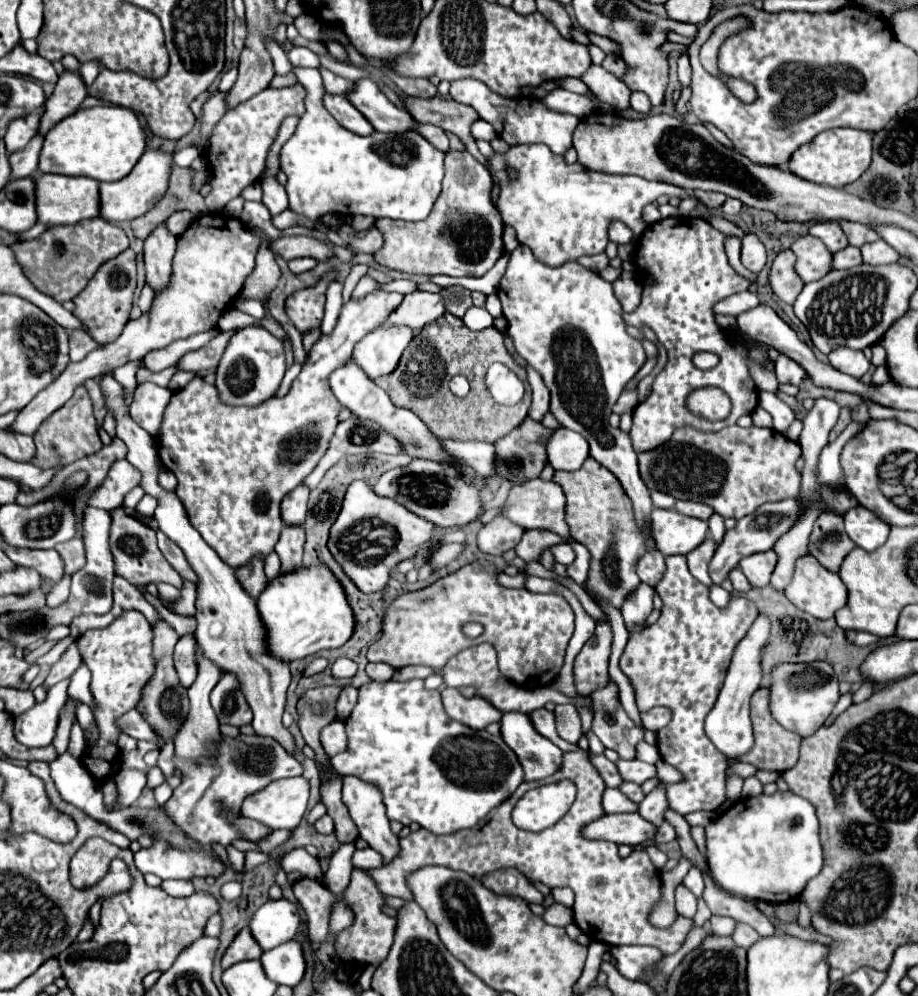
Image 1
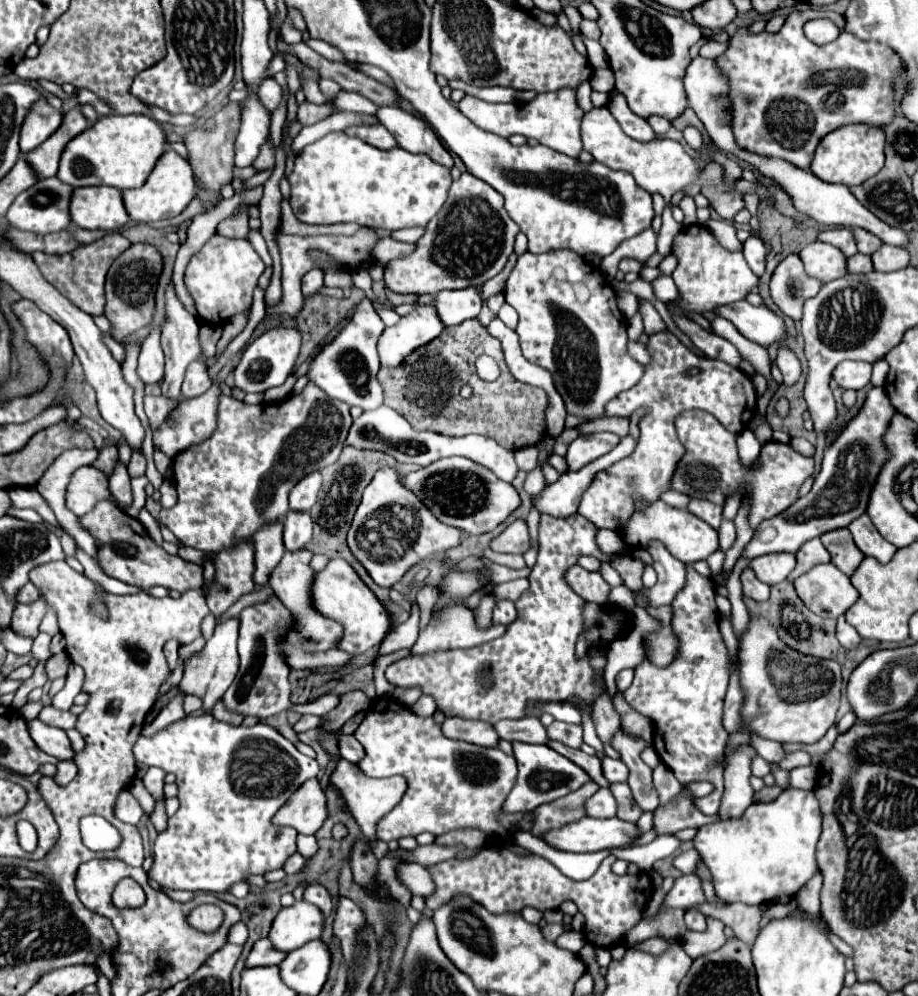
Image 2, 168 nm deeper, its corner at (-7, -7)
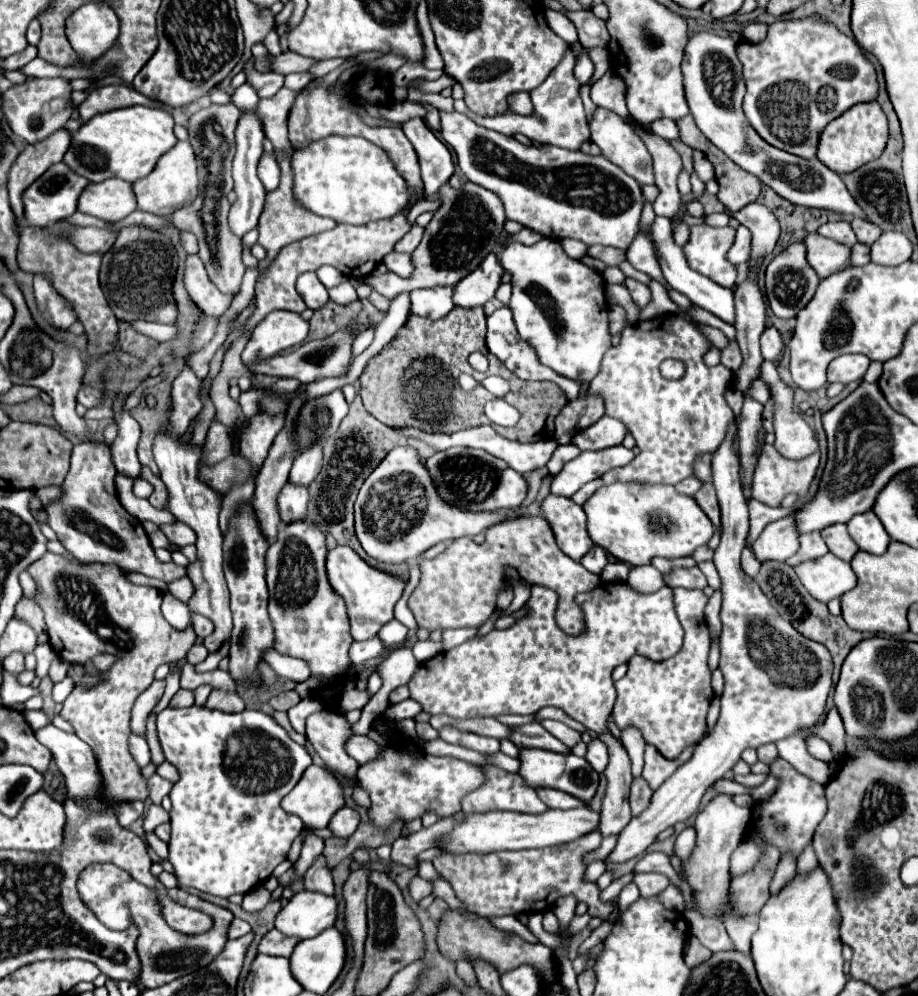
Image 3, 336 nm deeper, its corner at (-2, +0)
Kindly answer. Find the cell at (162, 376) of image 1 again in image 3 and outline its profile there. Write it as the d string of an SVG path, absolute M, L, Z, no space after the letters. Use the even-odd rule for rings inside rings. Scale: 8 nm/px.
M168 424L158 432L154 440L154 458L160 468L160 478L168 488L170 500L168 510L184 524L188 524L198 540L198 558L194 564L188 566L188 576L194 582L194 596L190 598L188 606L196 610L202 616L208 616L214 622L214 632L202 640L202 644L208 648L208 652L214 652L220 648L220 644L230 636L232 630L232 614L228 606L228 588L224 584L224 572L222 572L222 532L218 526L218 512L220 512L220 500L218 494L200 484L198 472L198 460L202 456L200 448L194 448L188 444L182 444L182 438L168 438Z

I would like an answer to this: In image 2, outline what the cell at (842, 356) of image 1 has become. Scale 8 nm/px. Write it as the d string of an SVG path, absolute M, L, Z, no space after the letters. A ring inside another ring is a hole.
M841 361L835 371L833 377L835 381L843 387L843 389L863 389L865 385L869 385L871 381L871 363L865 361Z

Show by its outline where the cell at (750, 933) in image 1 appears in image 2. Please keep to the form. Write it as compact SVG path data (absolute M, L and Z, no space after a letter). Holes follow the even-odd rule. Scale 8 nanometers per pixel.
M705 903L697 907L699 911L703 911L703 915L711 915L721 919L727 927L731 927L735 931L735 937L741 939L743 943L753 945L757 935L759 935L759 921L761 921L761 909L759 907L751 907L745 903L731 903L725 909L715 909L711 907L711 903Z

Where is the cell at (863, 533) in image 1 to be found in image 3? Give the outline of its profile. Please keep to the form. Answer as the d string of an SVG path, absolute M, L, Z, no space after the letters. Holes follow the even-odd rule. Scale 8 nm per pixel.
M874 512L856 514L848 522L848 532L860 550L876 554L876 556L884 554L890 544L890 536Z

